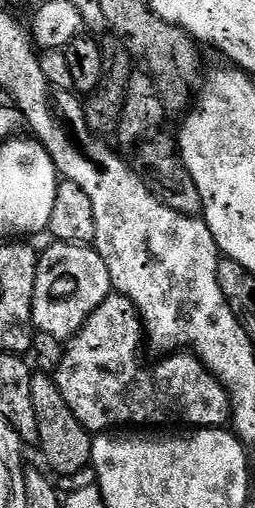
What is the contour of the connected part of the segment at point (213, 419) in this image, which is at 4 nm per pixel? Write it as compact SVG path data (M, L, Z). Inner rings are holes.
M111 294L105 302L102 303L100 307L98 307L84 322L84 326L82 329L76 333L75 336L71 336L68 343L65 345L66 353L62 356L62 361L58 364L58 372L55 371L53 373L54 381L58 384L58 389L60 390L60 394L62 395L62 401L68 405L68 407L72 410L72 414L76 414L76 418L78 421L85 426L85 428L90 431L91 434L106 434L111 430L117 429L119 426L134 426L130 424L162 424L165 420L174 420L179 416L182 420L190 420L194 416L194 412L190 408L186 408L190 404L190 399L195 396L198 401L195 402L194 408L198 412L202 412L202 421L201 423L206 426L222 426L230 420L230 394L227 392L225 386L220 383L216 377L207 370L204 365L200 362L196 363L195 357L190 354L183 355L181 357L182 364L177 364L177 359L174 358L166 358L166 360L162 364L162 368L158 368L154 372L154 380L149 376L148 373L145 372L144 369L138 368L138 351L141 348L144 348L144 325L142 323L142 317L138 315L138 308L129 300L127 296L120 296L117 294ZM195 364L194 368L194 376L186 376L183 380L178 380L178 376L182 376L186 372L186 368L190 368Z

